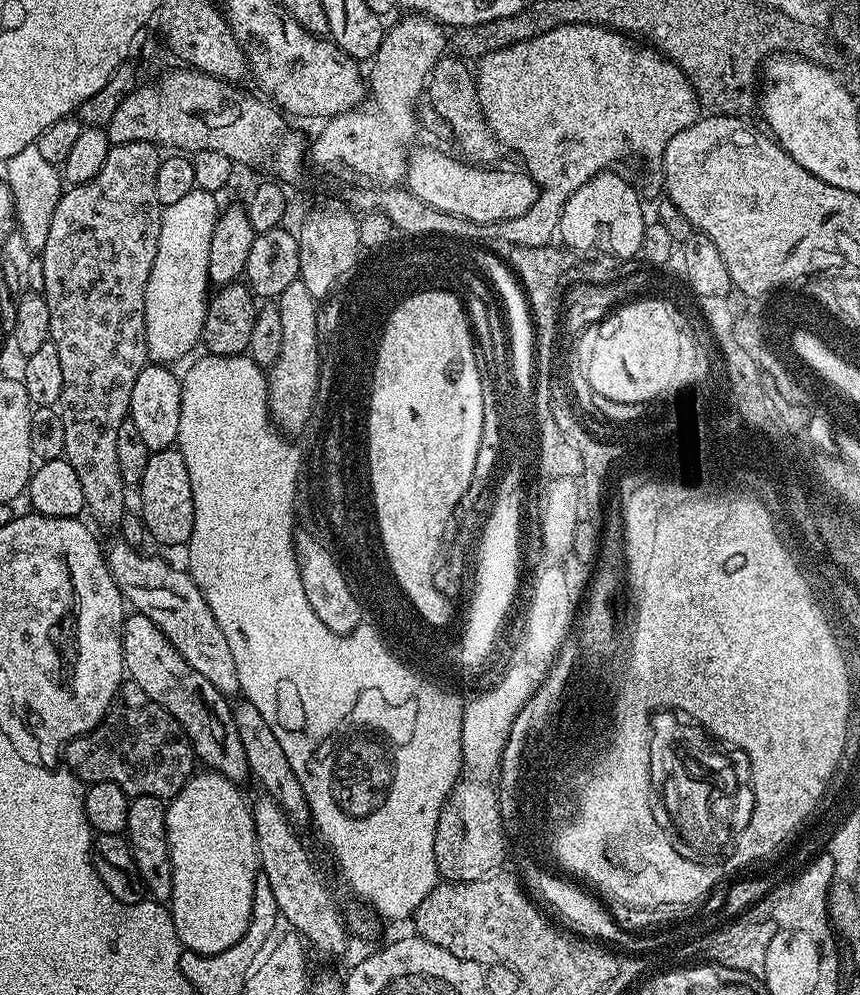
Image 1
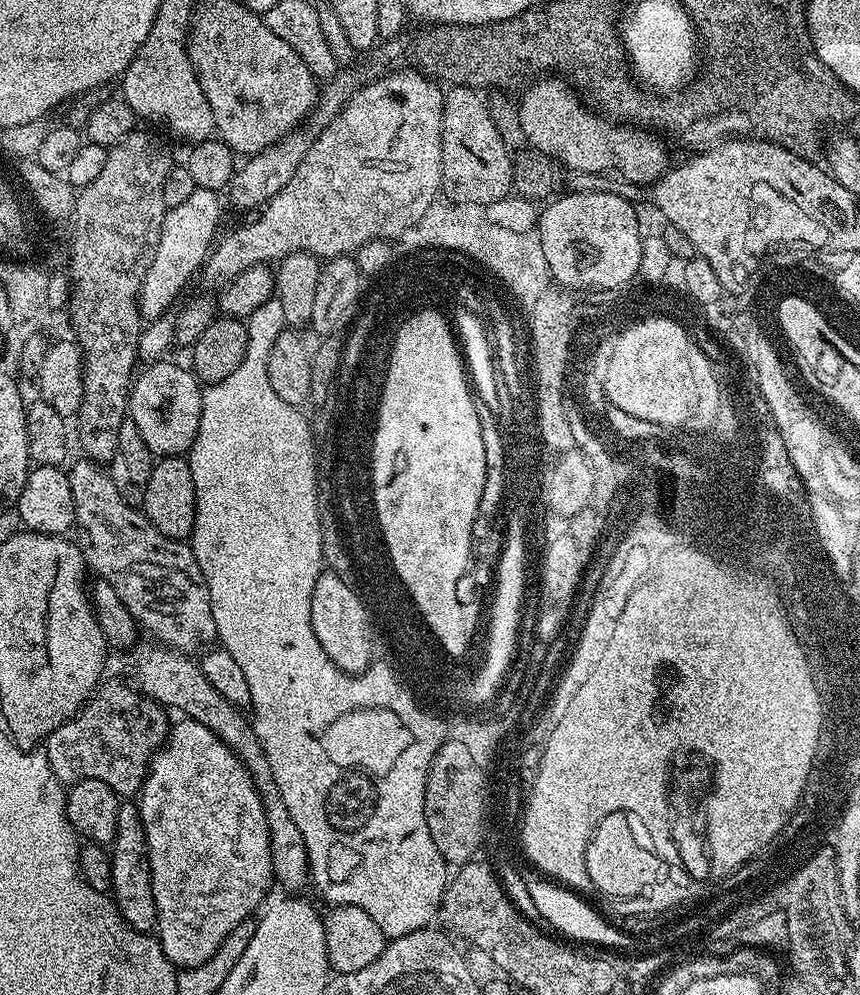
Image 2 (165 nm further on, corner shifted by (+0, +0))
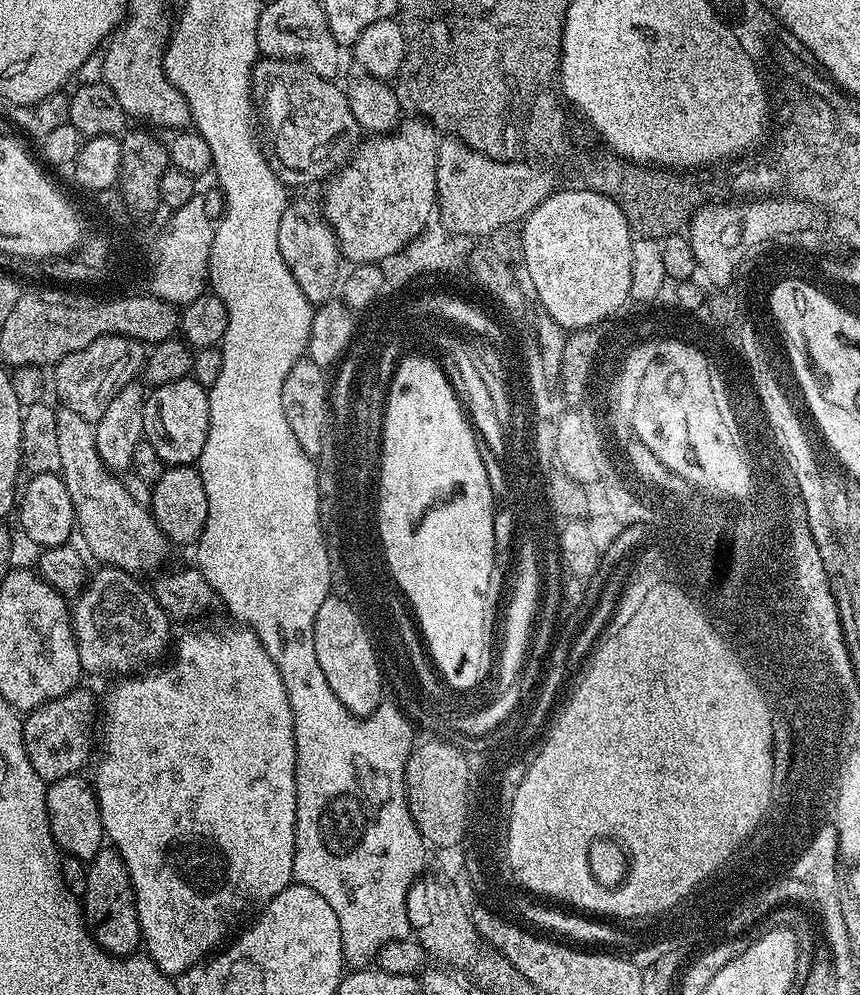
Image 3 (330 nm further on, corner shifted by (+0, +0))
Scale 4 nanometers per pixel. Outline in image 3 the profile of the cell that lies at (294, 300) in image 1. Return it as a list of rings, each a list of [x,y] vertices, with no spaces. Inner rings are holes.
[[[295,200],[285,204],[280,212],[276,235],[278,250],[290,274],[294,274],[294,282],[298,282],[302,294],[306,294],[313,306],[319,306],[333,299],[337,291],[336,275],[340,272],[340,264],[342,265],[340,246],[336,243],[332,227],[324,219],[321,205],[312,200]]]

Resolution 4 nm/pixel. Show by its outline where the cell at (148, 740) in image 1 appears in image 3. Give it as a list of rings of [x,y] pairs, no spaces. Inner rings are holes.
[[[77,686],[65,696],[54,698],[42,706],[32,709],[23,717],[24,721],[24,749],[30,758],[30,766],[34,766],[34,774],[45,782],[51,782],[58,778],[77,775],[80,767],[89,760],[94,752],[94,720],[92,715],[98,712],[98,700],[91,696],[83,686]]]

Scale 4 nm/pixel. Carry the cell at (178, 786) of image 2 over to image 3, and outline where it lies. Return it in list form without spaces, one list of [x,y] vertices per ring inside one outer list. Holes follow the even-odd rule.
[[[235,622],[227,623],[212,624],[209,628],[185,627],[188,629],[180,637],[179,635],[175,637],[174,651],[171,653],[172,661],[169,664],[160,662],[147,670],[117,679],[109,683],[112,685],[109,686],[104,700],[102,696],[104,721],[101,724],[99,721],[98,724],[96,773],[90,776],[90,780],[96,790],[96,801],[98,810],[102,814],[102,826],[107,843],[116,849],[130,874],[143,951],[149,960],[156,963],[158,970],[173,978],[180,978],[183,972],[190,971],[196,963],[199,965],[209,955],[207,952],[211,948],[219,949],[229,939],[228,931],[235,924],[243,925],[249,918],[255,917],[274,897],[282,894],[282,890],[286,890],[289,884],[293,883],[296,837],[296,743],[294,720],[290,710],[290,700],[286,694],[284,675],[278,671],[270,654],[266,654],[262,642],[252,629]]]

